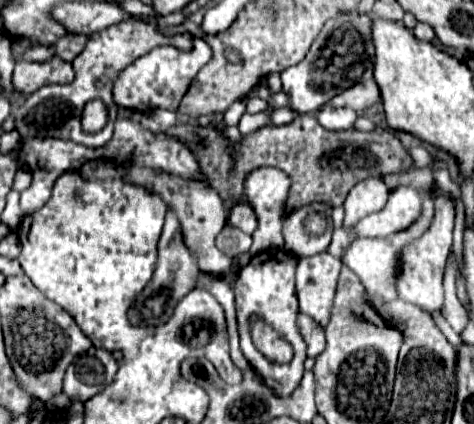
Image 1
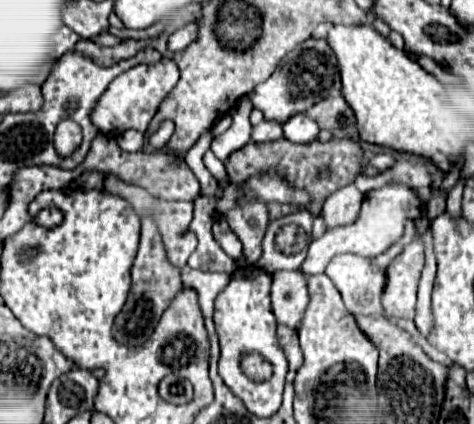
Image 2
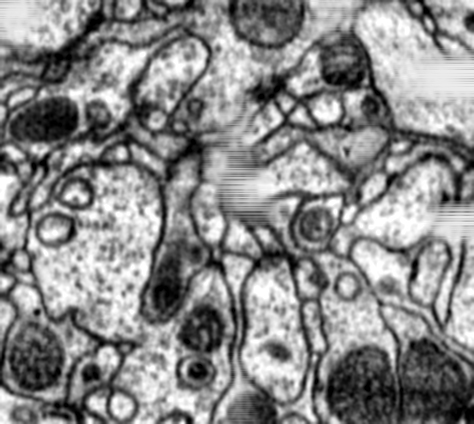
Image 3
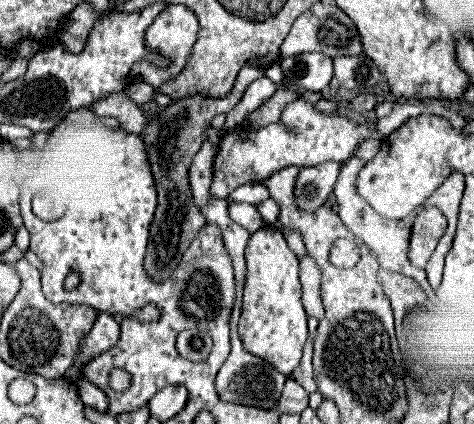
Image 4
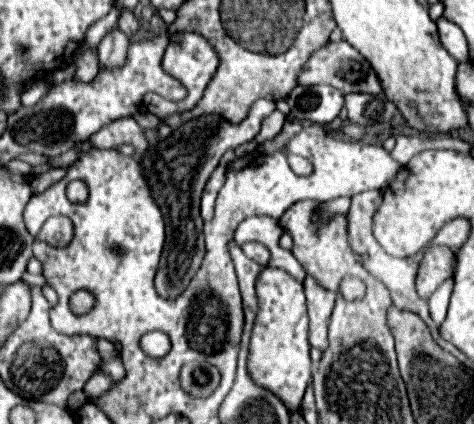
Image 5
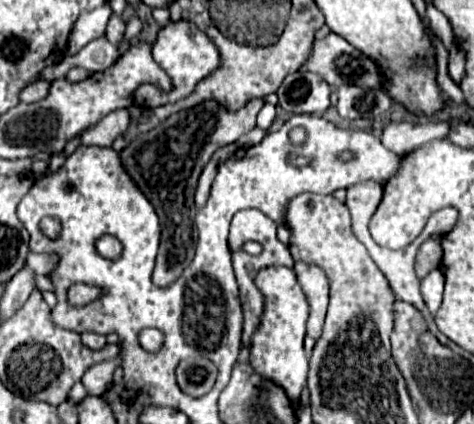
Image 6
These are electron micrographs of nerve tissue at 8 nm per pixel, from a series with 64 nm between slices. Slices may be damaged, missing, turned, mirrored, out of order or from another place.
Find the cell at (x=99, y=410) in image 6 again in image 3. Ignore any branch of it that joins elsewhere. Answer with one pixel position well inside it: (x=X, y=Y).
(x=90, y=422)

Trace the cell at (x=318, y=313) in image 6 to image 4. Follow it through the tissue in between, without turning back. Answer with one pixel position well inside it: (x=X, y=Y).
(x=309, y=277)

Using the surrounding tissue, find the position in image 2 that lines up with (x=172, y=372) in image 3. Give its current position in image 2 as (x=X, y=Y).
(x=152, y=392)

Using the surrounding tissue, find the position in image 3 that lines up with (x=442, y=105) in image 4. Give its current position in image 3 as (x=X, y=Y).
(x=451, y=142)

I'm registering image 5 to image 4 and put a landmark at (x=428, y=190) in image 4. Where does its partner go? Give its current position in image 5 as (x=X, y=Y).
(x=435, y=226)

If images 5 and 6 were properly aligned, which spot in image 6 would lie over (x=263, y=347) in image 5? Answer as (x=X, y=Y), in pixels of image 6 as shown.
(x=258, y=339)

